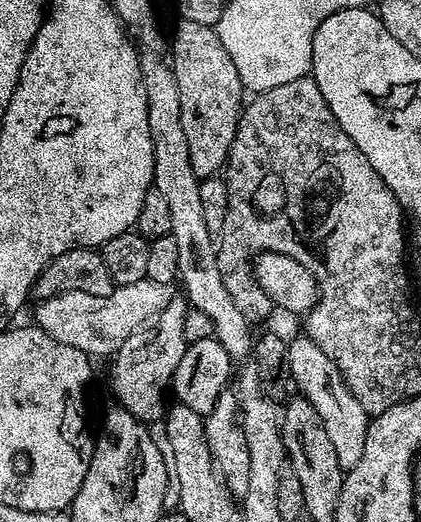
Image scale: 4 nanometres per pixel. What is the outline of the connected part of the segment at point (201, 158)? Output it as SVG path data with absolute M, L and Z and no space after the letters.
M178 20L177 30L171 37L173 57L171 64L173 74L179 83L179 111L183 115L183 131L187 135L187 151L191 151L191 171L195 171L197 178L215 177L224 170L226 161L229 160L229 148L235 139L237 121L241 118L243 100L243 86L239 79L239 71L235 71L235 63L231 63L231 55L223 51L223 43L219 43L216 28L203 23L191 23Z

